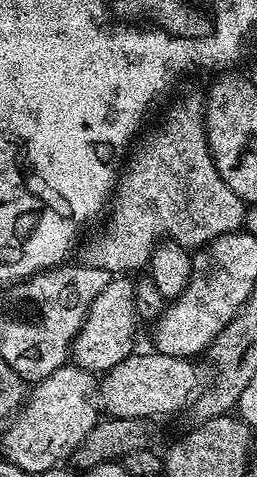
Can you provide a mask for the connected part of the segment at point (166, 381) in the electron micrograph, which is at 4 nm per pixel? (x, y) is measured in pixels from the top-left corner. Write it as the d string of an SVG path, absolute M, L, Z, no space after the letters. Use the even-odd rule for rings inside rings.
M156 350L138 351L119 366L104 373L99 380L99 404L110 417L148 421L149 416L169 416L190 407L202 391L201 376L192 359L168 356Z

